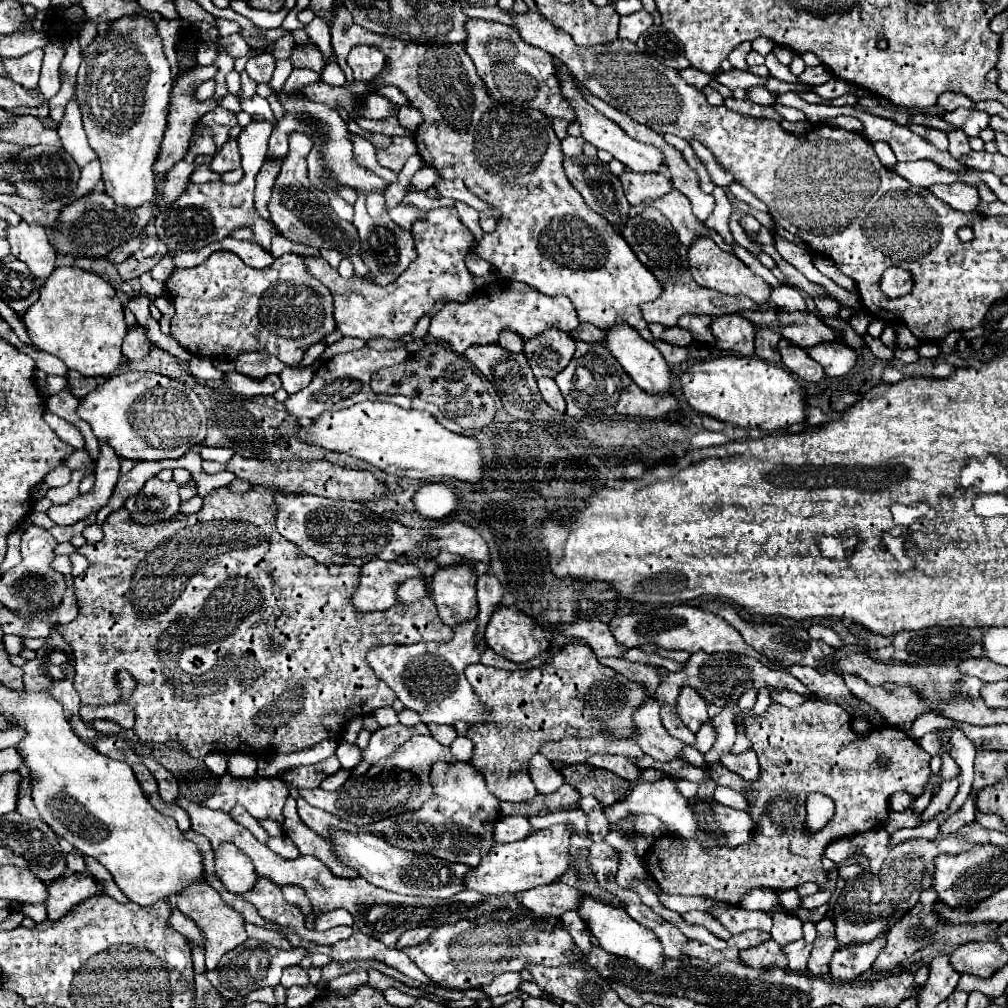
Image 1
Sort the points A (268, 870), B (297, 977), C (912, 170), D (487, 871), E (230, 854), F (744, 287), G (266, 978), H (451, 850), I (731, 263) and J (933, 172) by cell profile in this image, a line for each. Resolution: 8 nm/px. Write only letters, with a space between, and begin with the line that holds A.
A
B
C J
D
E
F I
G
H

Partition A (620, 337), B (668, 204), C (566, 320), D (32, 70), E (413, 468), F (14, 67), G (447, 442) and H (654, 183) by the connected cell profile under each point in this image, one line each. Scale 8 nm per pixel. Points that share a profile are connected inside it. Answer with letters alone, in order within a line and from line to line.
A
B
C
D F
E G
H

